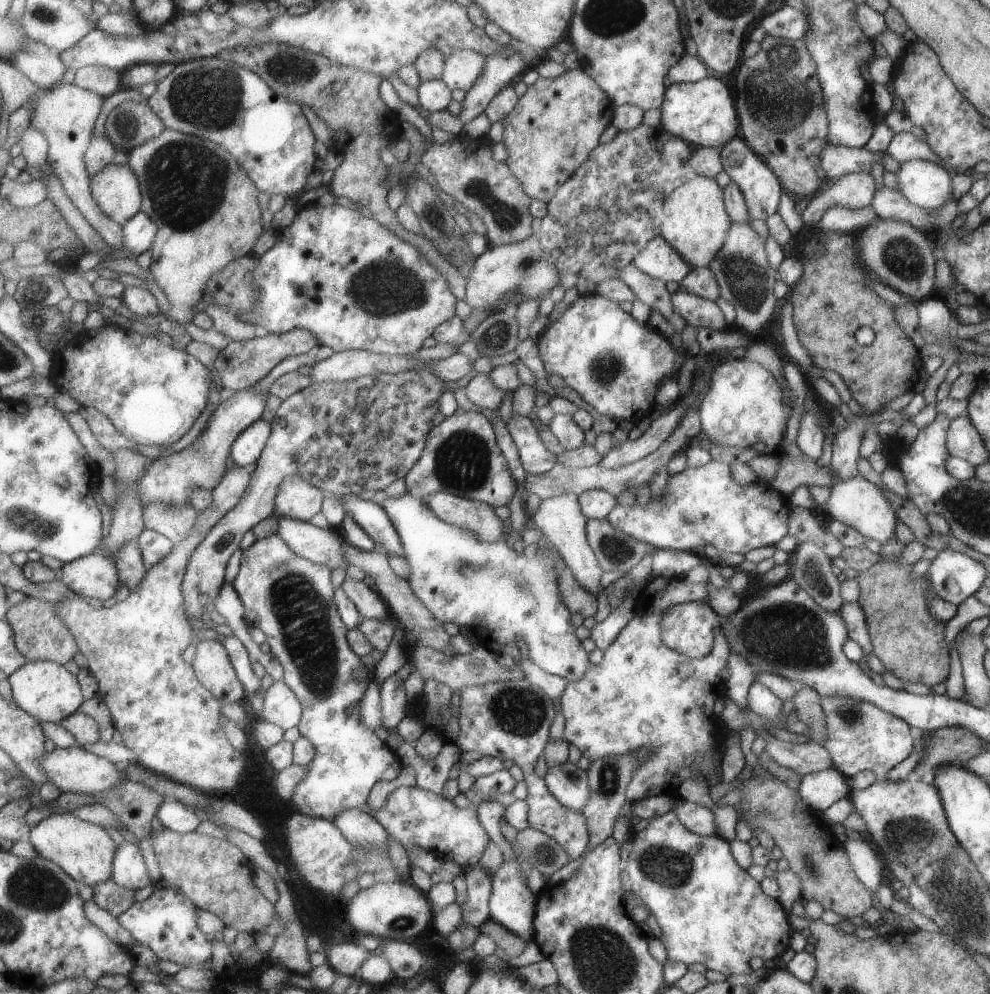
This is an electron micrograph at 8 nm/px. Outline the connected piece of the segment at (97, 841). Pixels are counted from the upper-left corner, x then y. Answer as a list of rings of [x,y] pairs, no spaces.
[[[73,813],[51,815],[31,828],[29,840],[46,859],[61,865],[76,881],[94,887],[113,879],[118,844],[102,826],[83,820]]]

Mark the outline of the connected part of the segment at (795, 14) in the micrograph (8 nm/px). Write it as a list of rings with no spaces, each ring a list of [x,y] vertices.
[[[783,5],[771,14],[763,17],[759,25],[770,37],[780,39],[801,39],[807,26],[803,12],[789,5]]]

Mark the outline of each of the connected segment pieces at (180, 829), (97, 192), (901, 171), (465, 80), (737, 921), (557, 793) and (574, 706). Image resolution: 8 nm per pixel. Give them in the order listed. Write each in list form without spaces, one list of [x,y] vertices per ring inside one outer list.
[[[177,800],[163,803],[157,817],[165,828],[181,834],[193,832],[202,821],[191,807]]]
[[[129,163],[110,164],[92,176],[92,193],[103,212],[121,226],[125,226],[143,208],[140,180]]]
[[[906,160],[894,173],[898,191],[912,205],[925,211],[936,209],[952,196],[951,175],[940,164],[925,160]]]
[[[461,49],[444,57],[442,68],[443,81],[450,90],[469,90],[477,82],[478,76],[484,71],[485,59],[482,54]]]
[[[673,809],[661,816],[652,816],[648,819],[649,822],[645,828],[630,835],[628,847],[630,853],[627,862],[623,864],[623,870],[628,874],[630,891],[641,897],[645,906],[651,910],[656,918],[660,928],[660,941],[666,950],[666,961],[679,961],[686,965],[701,962],[701,964],[705,964],[707,969],[717,971],[726,977],[729,975],[748,975],[752,971],[749,967],[749,960],[753,956],[762,958],[763,961],[773,960],[779,958],[781,952],[789,948],[789,938],[793,931],[789,925],[788,913],[775,899],[766,896],[761,891],[759,883],[735,862],[730,851],[730,844],[725,839],[719,835],[704,837],[692,833],[681,824]]]
[[[568,760],[563,764],[548,767],[544,781],[547,790],[572,811],[581,813],[590,799],[586,771]]]
[[[678,576],[651,578],[639,593],[645,599],[644,610],[633,614],[631,620],[617,634],[613,643],[603,651],[601,661],[596,666],[590,666],[578,681],[566,683],[559,697],[561,712],[564,716],[562,738],[568,744],[573,744],[582,757],[590,761],[609,755],[622,755],[626,752],[646,748],[650,750],[648,759],[637,768],[626,786],[626,800],[631,804],[645,797],[667,795],[673,800],[680,799],[677,786],[691,778],[703,786],[711,787],[708,778],[686,763],[688,757],[694,754],[711,755],[714,751],[724,752],[724,733],[722,720],[713,714],[713,702],[726,697],[726,681],[722,681],[720,672],[726,667],[728,644],[720,631],[715,630],[711,649],[705,656],[691,658],[665,646],[661,638],[661,615],[669,607],[679,603],[690,603],[709,600],[705,585],[702,583],[689,584]]]

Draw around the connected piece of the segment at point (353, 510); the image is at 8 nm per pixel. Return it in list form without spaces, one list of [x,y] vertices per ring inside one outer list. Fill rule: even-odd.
[[[344,495],[346,511],[352,514],[372,537],[375,544],[381,544],[389,554],[404,557],[404,546],[398,536],[396,527],[387,517],[387,513],[377,503],[361,500],[358,495]]]

